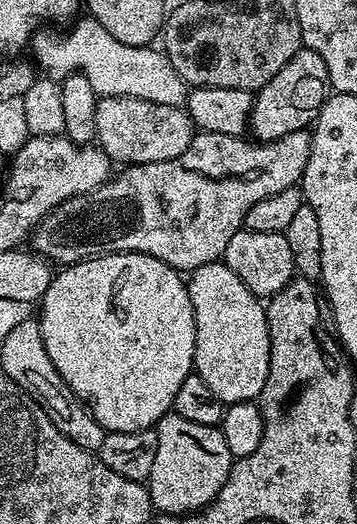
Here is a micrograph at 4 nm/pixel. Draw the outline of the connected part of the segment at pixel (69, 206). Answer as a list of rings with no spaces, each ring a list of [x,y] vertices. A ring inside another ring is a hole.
[[[298,129],[276,141],[265,141],[262,143],[248,141],[243,137],[199,131],[196,132],[194,139],[189,143],[189,147],[185,151],[181,151],[181,155],[177,155],[177,159],[165,159],[161,163],[126,166],[122,170],[123,174],[120,177],[118,175],[112,176],[101,187],[97,187],[85,195],[71,197],[65,203],[58,205],[52,213],[45,215],[42,223],[35,228],[33,234],[33,242],[35,241],[35,245],[33,245],[34,252],[38,253],[40,257],[47,258],[52,263],[60,261],[58,264],[63,267],[74,265],[75,262],[89,257],[102,257],[105,253],[144,253],[153,259],[161,259],[161,263],[165,263],[169,267],[180,271],[190,271],[201,267],[205,263],[213,263],[220,260],[225,247],[229,247],[229,239],[233,239],[233,235],[239,229],[244,228],[243,220],[249,211],[249,207],[253,207],[253,203],[257,203],[269,195],[277,195],[277,191],[285,191],[285,187],[299,185],[303,179],[305,163],[309,163],[311,135],[307,129]]]

